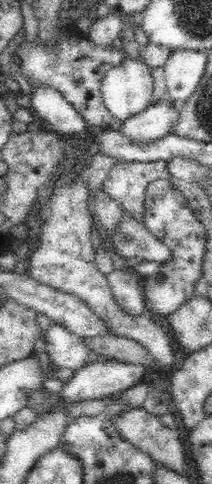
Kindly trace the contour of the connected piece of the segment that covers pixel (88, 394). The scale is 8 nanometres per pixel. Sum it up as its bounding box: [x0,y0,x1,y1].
[60,358,146,401]

